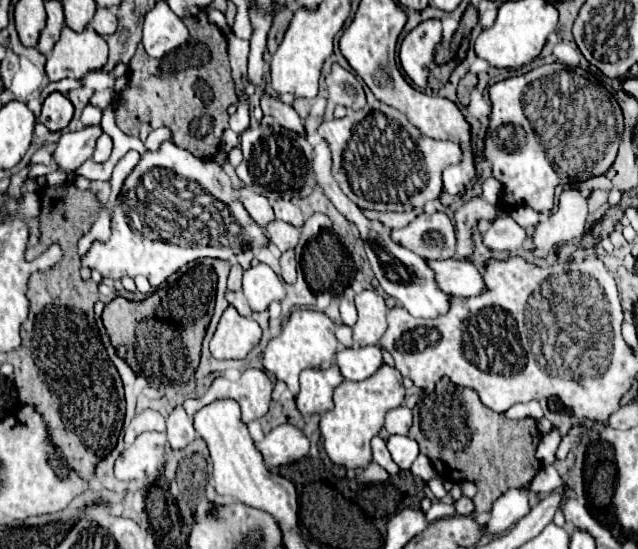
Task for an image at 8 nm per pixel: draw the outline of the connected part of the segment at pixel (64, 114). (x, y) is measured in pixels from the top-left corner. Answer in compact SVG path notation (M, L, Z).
M53 92L47 96L47 100L43 102L43 110L41 110L41 122L51 130L51 132L59 132L63 130L73 118L73 104L67 100L67 96Z

